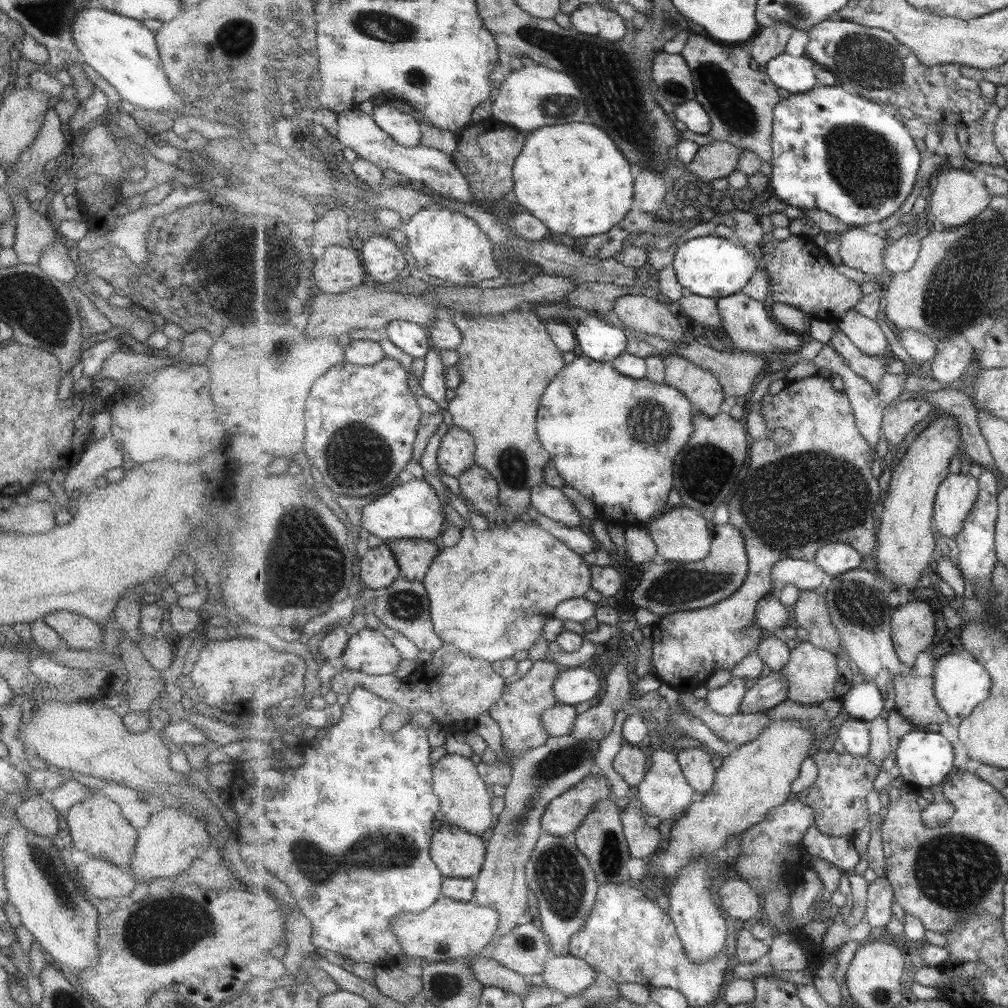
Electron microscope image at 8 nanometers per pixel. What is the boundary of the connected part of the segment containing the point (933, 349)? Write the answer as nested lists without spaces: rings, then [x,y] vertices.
[[[893,329],[893,331],[896,339],[914,362],[922,365],[925,362],[932,364],[935,361],[938,343],[931,336],[914,329],[898,332]]]

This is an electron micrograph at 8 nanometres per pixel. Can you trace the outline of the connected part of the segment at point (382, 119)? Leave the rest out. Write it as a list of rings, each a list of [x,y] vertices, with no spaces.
[[[391,103],[373,106],[373,118],[389,136],[405,148],[415,148],[422,144],[425,127],[413,116]]]

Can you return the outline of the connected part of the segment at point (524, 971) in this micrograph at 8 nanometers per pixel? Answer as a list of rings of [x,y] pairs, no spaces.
[[[532,923],[515,927],[496,943],[491,957],[527,978],[541,975],[552,957],[547,934]]]

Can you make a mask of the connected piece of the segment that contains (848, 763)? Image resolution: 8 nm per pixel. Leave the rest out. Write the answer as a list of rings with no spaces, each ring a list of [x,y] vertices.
[[[839,748],[827,751],[819,750],[813,758],[818,766],[818,777],[805,792],[797,795],[800,801],[815,810],[817,829],[827,837],[837,840],[853,840],[867,825],[874,825],[878,817],[872,818],[867,806],[867,796],[873,792],[873,782],[879,776],[881,768],[875,766],[867,757],[853,756]]]

